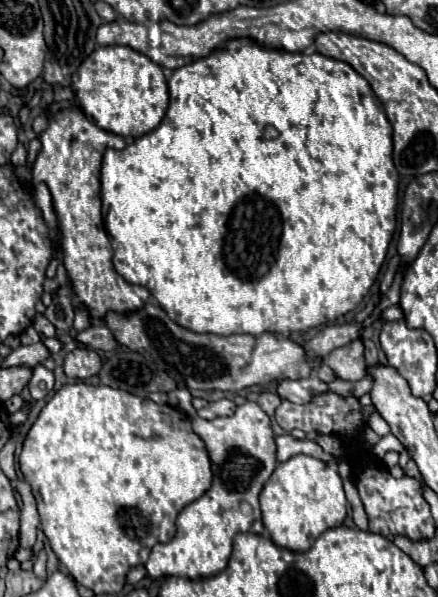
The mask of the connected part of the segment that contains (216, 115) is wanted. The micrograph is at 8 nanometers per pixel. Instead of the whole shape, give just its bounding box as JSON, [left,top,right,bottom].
[100,39,398,335]

